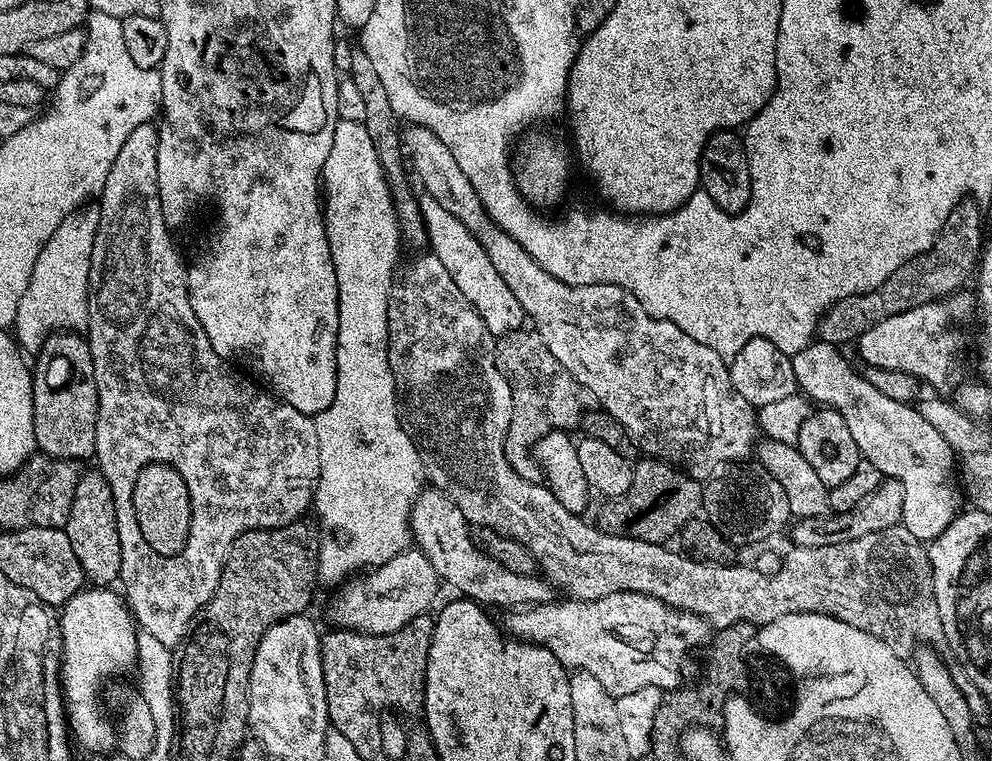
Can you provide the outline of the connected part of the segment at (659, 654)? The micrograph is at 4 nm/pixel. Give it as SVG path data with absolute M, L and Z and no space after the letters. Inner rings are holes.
M619 592L606 594L606 598L597 600L560 599L551 604L533 604L523 610L509 611L508 628L512 631L509 633L517 640L541 644L569 670L594 674L594 678L598 678L598 682L602 682L602 686L606 686L608 693L614 697L642 690L642 686L679 689L680 679L684 676L684 659L688 652L694 651L699 644L700 647L707 645L710 639L710 625L704 617L672 608L666 602L650 598L646 594Z

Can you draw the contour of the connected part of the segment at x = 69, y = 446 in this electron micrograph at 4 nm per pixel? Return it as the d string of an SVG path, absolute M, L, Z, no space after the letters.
M76 330L53 332L40 347L35 360L32 393L37 449L54 458L87 461L87 456L89 459L96 451L98 422L98 386L87 339Z

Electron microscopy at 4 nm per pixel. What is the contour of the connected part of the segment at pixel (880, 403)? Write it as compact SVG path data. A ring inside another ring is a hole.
M814 340L814 343L800 350L798 348L791 355L797 389L809 401L817 400L817 405L833 408L838 414L842 414L854 442L858 442L861 457L878 466L881 477L891 478L900 483L904 491L902 527L910 530L910 534L914 534L914 538L919 540L931 542L938 539L946 530L946 526L950 526L952 517L957 515L961 507L960 500L962 504L962 488L954 475L952 448L946 442L946 438L942 438L942 434L938 434L938 430L934 430L934 426L930 426L930 422L922 418L919 407L888 398L877 385L871 383L867 375L859 376L852 369L851 362L840 352L843 351L837 345L821 340Z

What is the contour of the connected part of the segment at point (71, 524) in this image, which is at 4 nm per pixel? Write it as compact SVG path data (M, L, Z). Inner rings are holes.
M99 470L81 471L78 490L74 490L74 506L70 506L70 518L63 529L70 538L78 562L82 562L85 581L97 588L115 585L120 578L122 549L118 540L114 494L110 494L110 486Z

